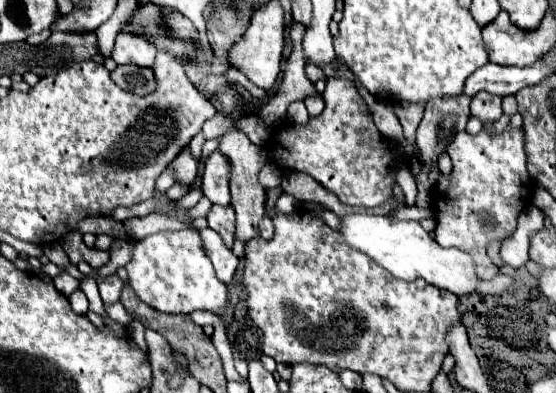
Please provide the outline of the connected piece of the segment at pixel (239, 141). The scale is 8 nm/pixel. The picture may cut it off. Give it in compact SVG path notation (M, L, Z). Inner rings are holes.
M227 132L221 136L221 144L219 150L231 160L233 166L233 178L231 178L231 206L235 208L237 214L237 226L235 226L235 236L237 240L241 240L243 244L259 238L259 222L265 216L265 198L267 198L267 190L257 182L257 174L261 170L261 166L267 164L265 156L261 154L261 148L255 146L243 132Z

